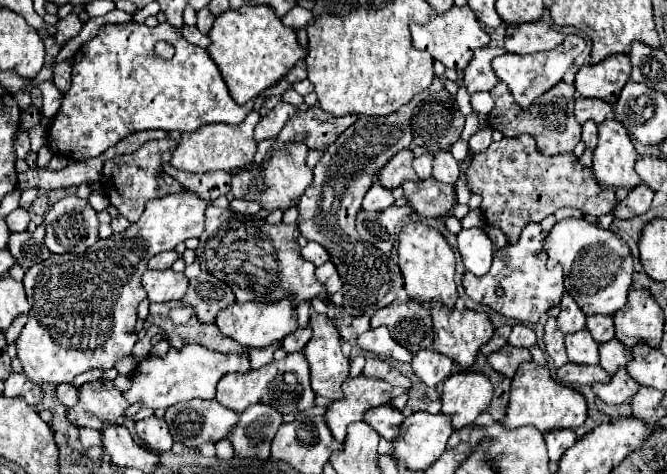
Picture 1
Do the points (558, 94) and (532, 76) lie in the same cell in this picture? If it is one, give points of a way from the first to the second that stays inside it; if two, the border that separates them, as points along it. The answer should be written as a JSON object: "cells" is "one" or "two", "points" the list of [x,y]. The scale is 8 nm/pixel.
{"cells":"two","points":[[529,108],[536,98],[542,96],[553,85],[558,85],[559,81],[563,80]]}

